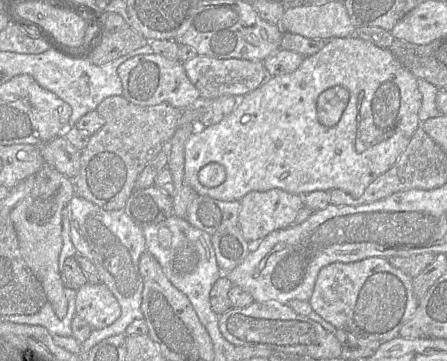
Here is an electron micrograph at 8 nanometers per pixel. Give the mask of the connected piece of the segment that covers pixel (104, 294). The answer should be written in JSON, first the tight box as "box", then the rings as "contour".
{"box":[76,282,121,329],"contour":[[[87,282],[76,291],[76,314],[92,329],[103,329],[112,325],[121,315],[121,307],[102,282]]]}

